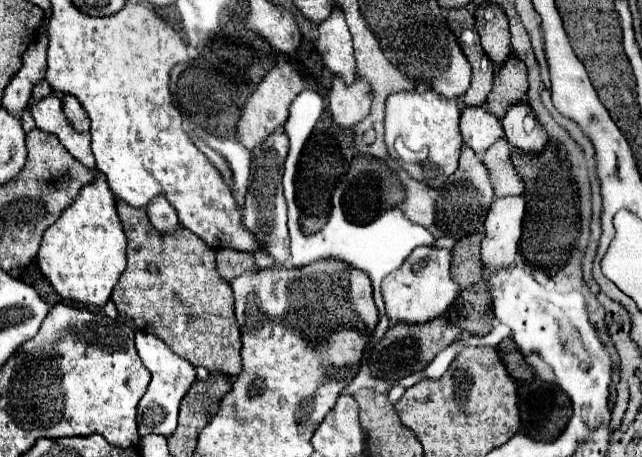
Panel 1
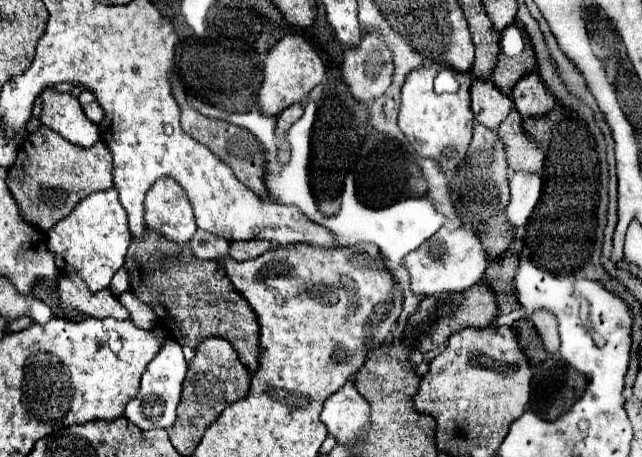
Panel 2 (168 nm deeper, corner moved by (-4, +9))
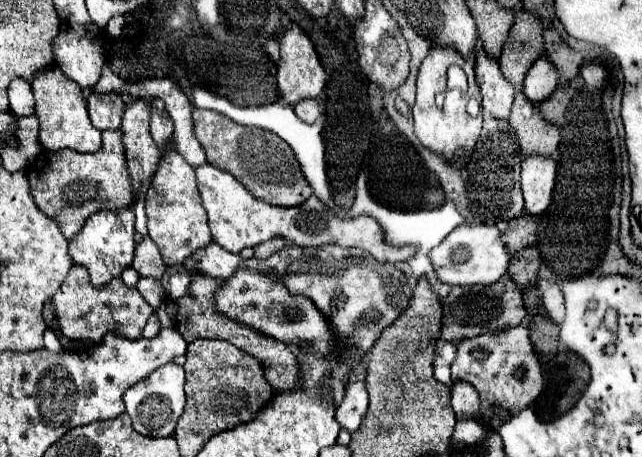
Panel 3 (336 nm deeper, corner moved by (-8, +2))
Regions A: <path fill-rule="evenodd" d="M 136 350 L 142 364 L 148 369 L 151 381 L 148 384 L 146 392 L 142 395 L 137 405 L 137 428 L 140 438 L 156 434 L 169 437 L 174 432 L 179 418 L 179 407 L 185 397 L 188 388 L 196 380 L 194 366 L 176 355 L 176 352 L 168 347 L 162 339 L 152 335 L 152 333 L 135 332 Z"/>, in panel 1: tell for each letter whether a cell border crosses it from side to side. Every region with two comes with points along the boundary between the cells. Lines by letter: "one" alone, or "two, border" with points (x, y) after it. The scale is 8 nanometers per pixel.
A: one

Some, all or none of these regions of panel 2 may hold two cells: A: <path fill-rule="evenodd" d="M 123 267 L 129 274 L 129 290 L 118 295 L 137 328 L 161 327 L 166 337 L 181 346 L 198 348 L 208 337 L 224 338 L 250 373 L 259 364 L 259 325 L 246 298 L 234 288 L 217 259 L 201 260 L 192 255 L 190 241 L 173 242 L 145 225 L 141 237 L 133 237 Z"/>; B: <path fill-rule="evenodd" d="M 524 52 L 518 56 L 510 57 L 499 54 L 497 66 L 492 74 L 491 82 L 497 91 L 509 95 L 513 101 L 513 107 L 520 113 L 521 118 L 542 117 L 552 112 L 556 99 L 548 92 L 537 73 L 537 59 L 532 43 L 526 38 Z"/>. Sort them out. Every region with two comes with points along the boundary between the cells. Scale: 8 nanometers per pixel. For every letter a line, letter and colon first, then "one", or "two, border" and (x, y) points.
A: two, border (128, 291), (131, 291), (153, 311), (157, 324)
B: two, border (535, 70), (525, 74), (510, 90), (510, 95)

